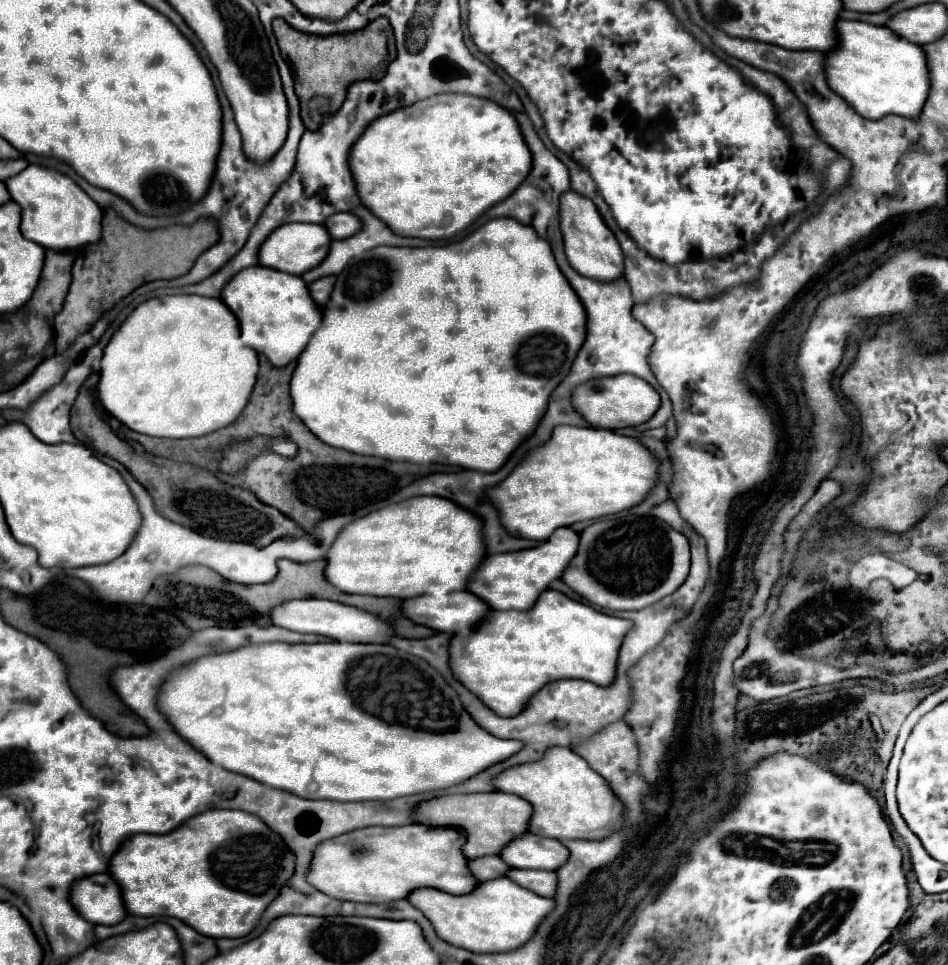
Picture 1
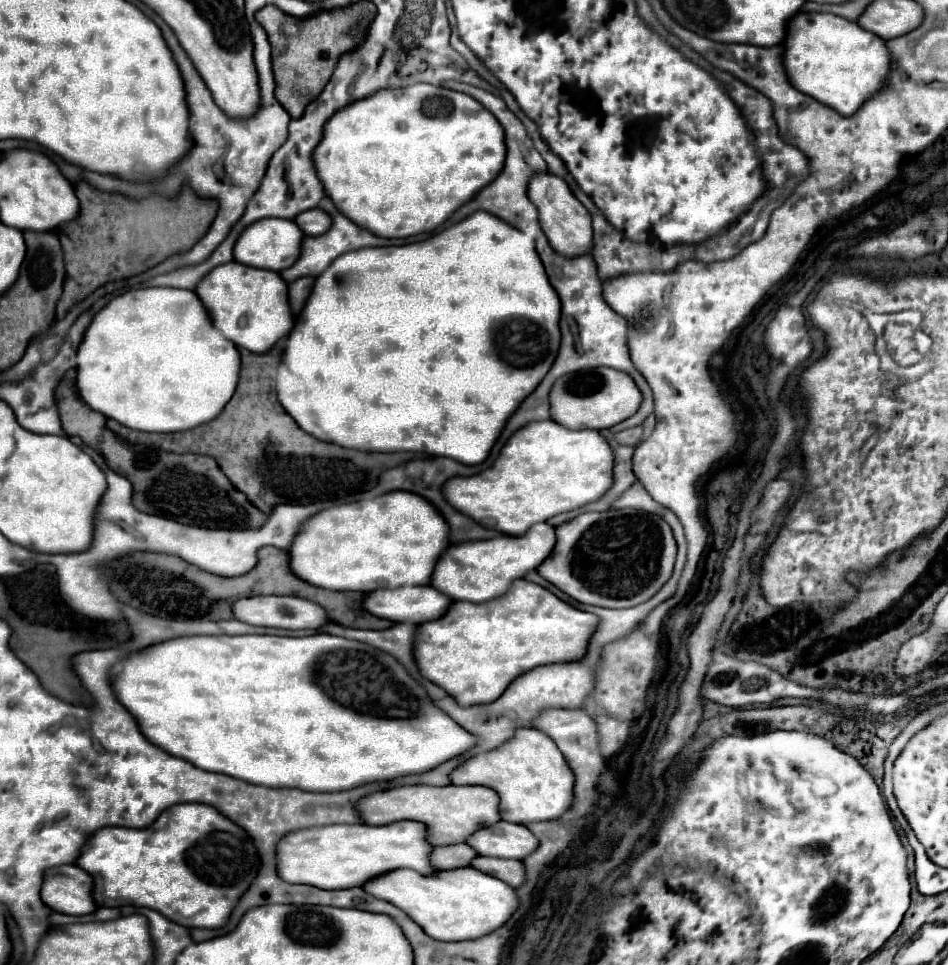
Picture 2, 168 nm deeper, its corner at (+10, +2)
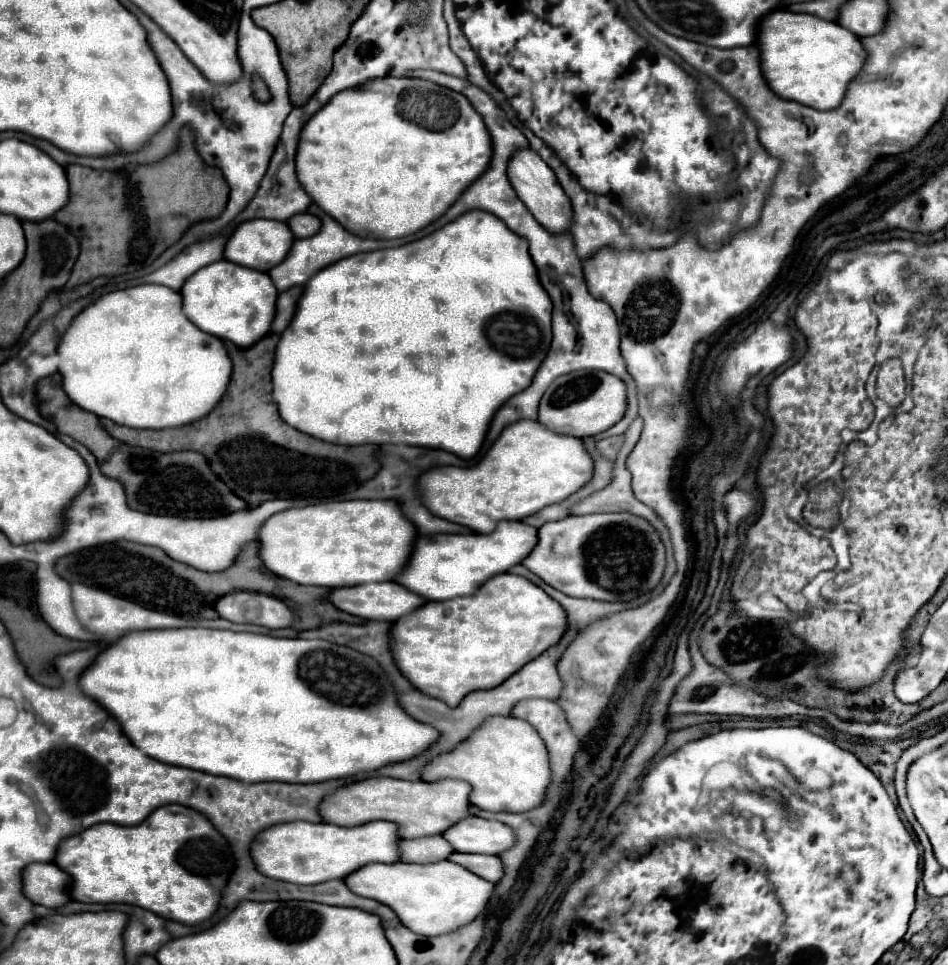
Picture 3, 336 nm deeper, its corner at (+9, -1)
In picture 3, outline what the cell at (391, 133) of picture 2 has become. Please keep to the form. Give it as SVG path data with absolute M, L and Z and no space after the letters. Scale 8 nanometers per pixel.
M381 77L369 79L359 87L339 91L325 107L319 109L319 113L311 117L311 121L307 121L307 125L303 125L295 155L295 171L297 181L303 183L303 189L307 189L313 203L319 209L325 209L325 213L339 221L349 233L371 239L399 239L427 227L431 221L441 217L455 201L455 197L459 197L459 193L463 193L463 189L467 189L467 185L471 185L471 181L475 181L475 177L479 177L483 169L487 169L487 161L491 161L491 141L487 141L487 129L483 129L483 119L475 113L467 97L417 77Z

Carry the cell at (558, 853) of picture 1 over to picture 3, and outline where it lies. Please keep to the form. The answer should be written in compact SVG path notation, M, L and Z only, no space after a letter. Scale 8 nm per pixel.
M469 815L459 823L451 825L443 837L451 843L451 847L459 853L485 853L499 855L509 849L515 841L513 831L499 823L481 819L477 815Z

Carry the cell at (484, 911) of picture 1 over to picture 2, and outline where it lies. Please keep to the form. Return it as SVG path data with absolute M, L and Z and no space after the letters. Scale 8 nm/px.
M470 866L450 872L442 870L438 872L438 878L422 878L422 874L414 874L412 870L398 870L398 874L388 874L388 878L370 882L364 890L404 910L410 918L414 918L414 922L418 922L418 926L422 926L426 934L430 934L430 938L442 942L478 940L492 934L502 928L520 906L520 898L514 888Z

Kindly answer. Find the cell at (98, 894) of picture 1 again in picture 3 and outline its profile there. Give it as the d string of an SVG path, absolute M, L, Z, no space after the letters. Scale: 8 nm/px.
M31 863L21 873L23 895L37 905L61 907L69 901L69 875L55 863Z

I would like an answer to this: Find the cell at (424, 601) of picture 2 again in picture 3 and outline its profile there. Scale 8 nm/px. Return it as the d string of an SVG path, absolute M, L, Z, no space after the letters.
M385 581L385 583L375 583L375 585L357 585L357 587L353 585L351 589L331 589L329 591L329 601L337 609L341 609L345 613L351 613L355 617L377 619L377 621L387 621L387 623L393 623L393 621L405 617L407 613L415 611L423 603L427 603L417 593L411 593L409 589L403 589L403 585L395 585L395 581Z

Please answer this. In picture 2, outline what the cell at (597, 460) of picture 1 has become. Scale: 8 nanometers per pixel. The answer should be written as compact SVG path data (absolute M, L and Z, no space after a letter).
M554 420L530 422L502 448L496 462L476 476L456 476L444 484L446 500L480 526L522 536L530 526L596 502L614 484L614 452L596 430L570 430Z

